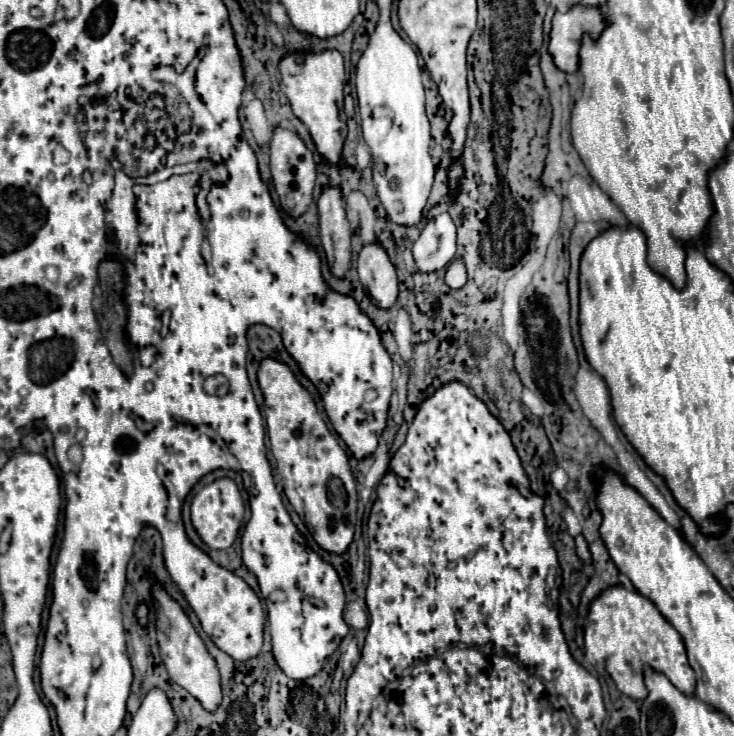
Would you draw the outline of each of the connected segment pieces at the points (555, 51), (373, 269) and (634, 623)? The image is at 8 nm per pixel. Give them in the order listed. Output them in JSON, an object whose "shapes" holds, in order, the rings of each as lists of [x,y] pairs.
{"shapes":[[[[576,4],[568,12],[556,12],[552,18],[550,30],[550,44],[548,52],[562,72],[576,72],[578,70],[578,50],[582,44],[582,34],[590,32],[592,38],[604,28],[604,18],[598,8]]],[[[372,242],[362,248],[358,256],[358,276],[362,286],[368,290],[370,298],[376,302],[376,306],[388,310],[396,304],[398,298],[396,270],[380,244]]],[[[622,584],[606,588],[590,604],[588,622],[584,626],[584,646],[586,654],[608,670],[618,690],[634,700],[642,700],[648,694],[642,680],[642,668],[646,664],[658,672],[664,672],[668,680],[684,694],[694,692],[696,678],[692,668],[688,668],[682,636],[658,612],[652,600],[636,590],[624,588]]]]}

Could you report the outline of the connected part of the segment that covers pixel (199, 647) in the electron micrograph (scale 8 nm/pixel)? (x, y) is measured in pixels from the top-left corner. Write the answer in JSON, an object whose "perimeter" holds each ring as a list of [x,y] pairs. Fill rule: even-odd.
{"perimeter":[[[154,588],[154,600],[156,600],[156,632],[158,632],[158,644],[162,648],[162,662],[170,674],[170,678],[188,690],[188,694],[196,696],[200,700],[202,708],[208,708],[208,712],[216,712],[222,700],[222,686],[220,686],[220,672],[216,668],[214,658],[208,654],[202,638],[194,630],[192,622],[184,614],[184,610],[160,588]]]}

